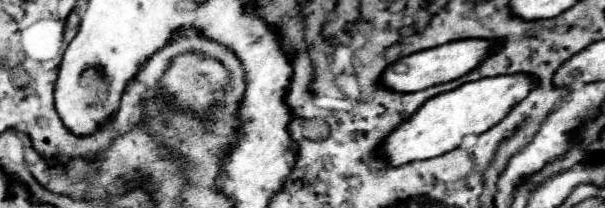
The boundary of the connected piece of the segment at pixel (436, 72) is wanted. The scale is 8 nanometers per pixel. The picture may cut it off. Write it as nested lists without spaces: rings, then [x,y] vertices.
[[[465,39],[465,41],[451,41],[433,49],[425,49],[413,55],[407,55],[403,59],[399,59],[397,63],[389,65],[383,75],[381,75],[381,83],[393,91],[401,91],[401,93],[413,93],[419,89],[427,89],[439,83],[449,83],[453,79],[459,79],[467,73],[471,73],[473,69],[477,69],[487,57],[493,55],[493,41],[485,41],[485,39]]]

